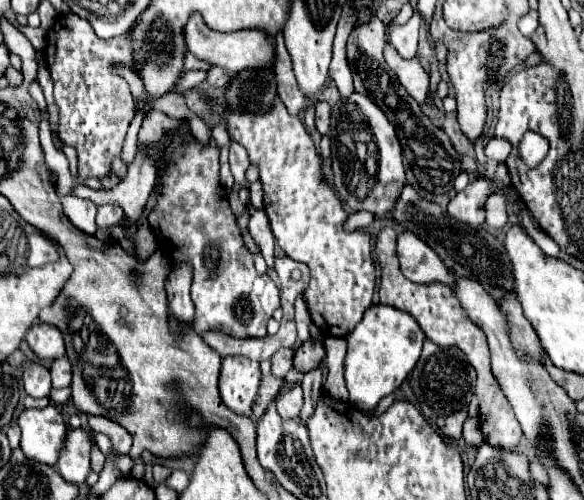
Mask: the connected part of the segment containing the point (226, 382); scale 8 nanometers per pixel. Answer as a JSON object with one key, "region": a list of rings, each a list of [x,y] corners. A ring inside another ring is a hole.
{"region":[[[224,358],[218,382],[224,404],[238,414],[250,416],[260,378],[260,362],[250,358]]]}

